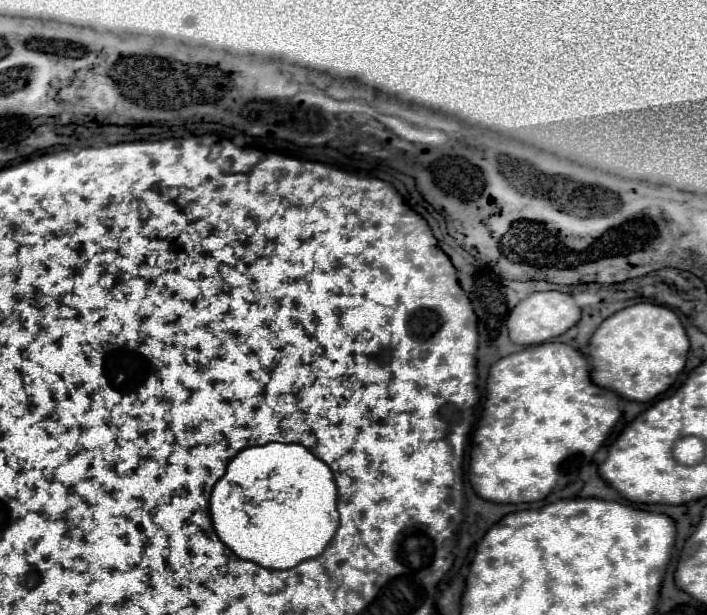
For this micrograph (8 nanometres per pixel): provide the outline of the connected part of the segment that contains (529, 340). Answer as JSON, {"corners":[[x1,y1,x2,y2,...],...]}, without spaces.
{"corners":[[545,291,545,293,531,293,527,299,523,299,507,319,509,339,517,345,539,345,553,337,563,335,567,329,571,329,581,319,581,309,575,303,575,299,561,291]]}

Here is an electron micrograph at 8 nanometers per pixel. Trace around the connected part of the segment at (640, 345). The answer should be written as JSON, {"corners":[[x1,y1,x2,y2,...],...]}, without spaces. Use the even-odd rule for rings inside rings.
{"corners":[[637,303,607,317,589,343,591,379,631,401,651,401,663,395,683,371,689,351,679,317,665,305]]}

